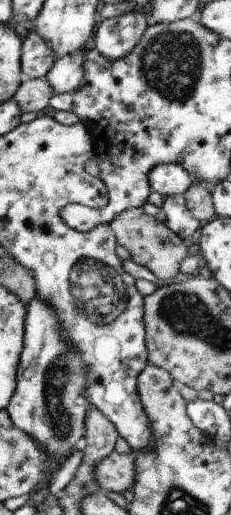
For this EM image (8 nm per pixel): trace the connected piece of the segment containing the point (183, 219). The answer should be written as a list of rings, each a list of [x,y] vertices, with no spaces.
[[[174,195],[165,197],[162,210],[167,216],[166,226],[181,239],[191,238],[201,226],[187,209],[185,196]]]

